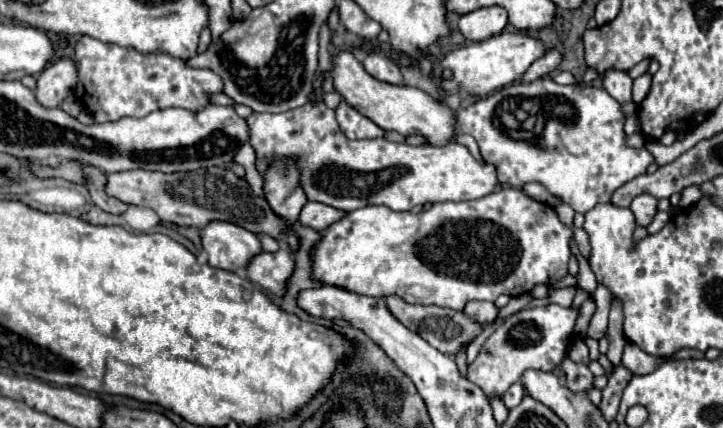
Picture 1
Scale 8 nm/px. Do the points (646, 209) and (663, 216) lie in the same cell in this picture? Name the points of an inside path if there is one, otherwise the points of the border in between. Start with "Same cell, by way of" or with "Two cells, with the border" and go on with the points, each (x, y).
Two cells, with the border (647, 228), (648, 225), (650, 225), (650, 223), (652, 222), (652, 219), (654, 218), (654, 215), (656, 215), (657, 211)

